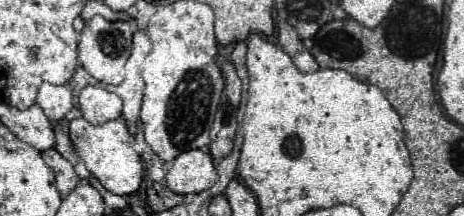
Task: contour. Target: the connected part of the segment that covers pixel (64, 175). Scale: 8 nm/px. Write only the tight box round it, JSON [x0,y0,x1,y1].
[42,149,80,195]

